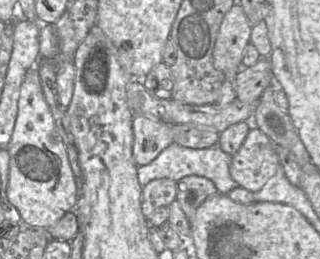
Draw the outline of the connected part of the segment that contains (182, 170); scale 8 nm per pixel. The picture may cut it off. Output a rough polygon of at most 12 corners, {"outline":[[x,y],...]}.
{"outline":[[172,143],[138,166],[143,187],[154,179],[177,182],[197,175],[218,193],[238,186],[232,156],[218,146],[195,149]]}

